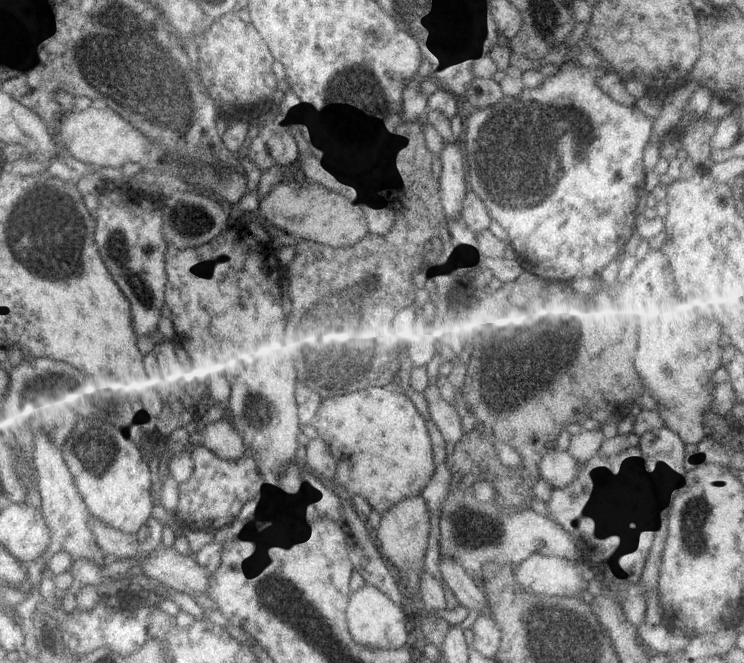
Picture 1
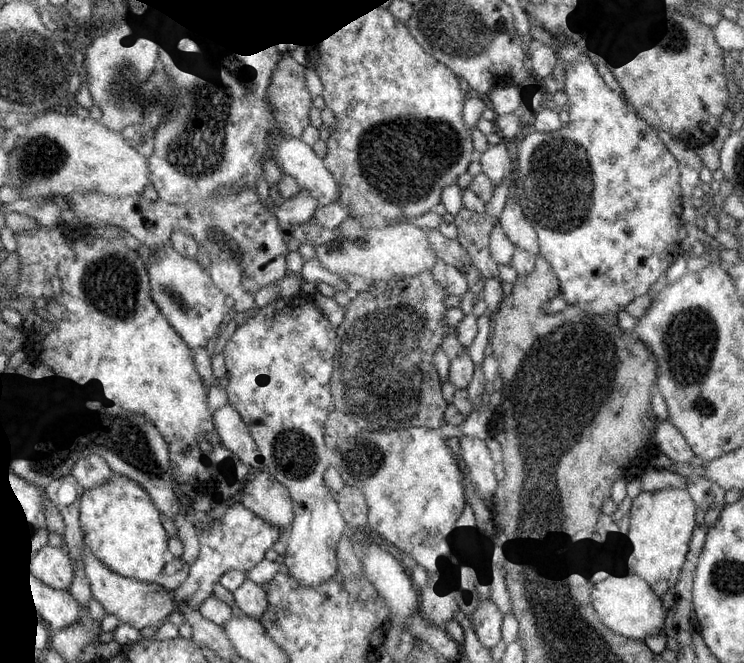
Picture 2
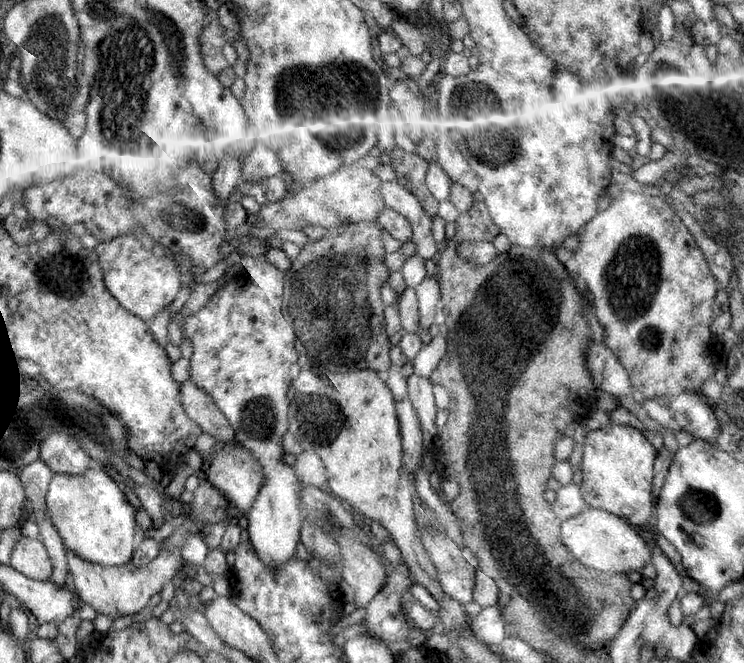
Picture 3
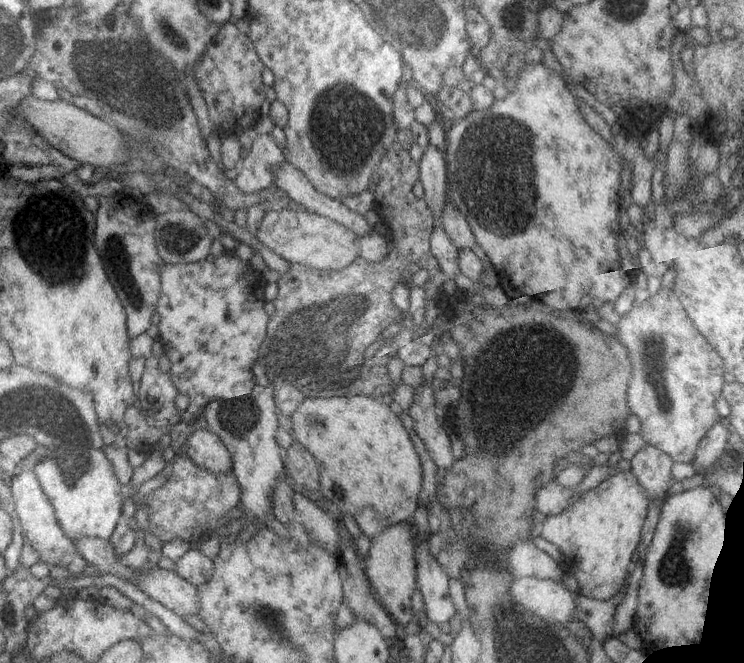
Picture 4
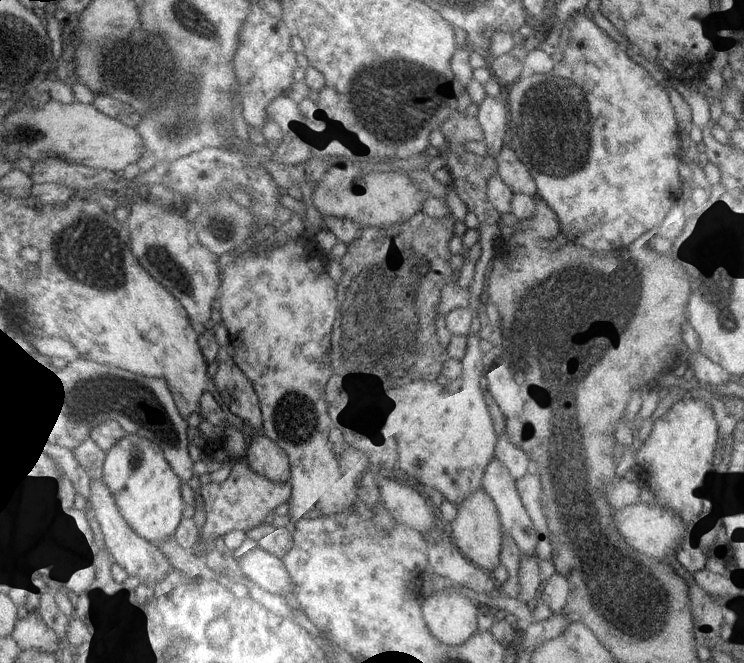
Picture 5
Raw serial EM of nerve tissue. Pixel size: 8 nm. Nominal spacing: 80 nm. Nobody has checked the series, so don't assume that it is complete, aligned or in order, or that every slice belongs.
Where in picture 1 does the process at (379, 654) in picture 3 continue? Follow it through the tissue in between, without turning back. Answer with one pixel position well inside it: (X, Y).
(375, 621)

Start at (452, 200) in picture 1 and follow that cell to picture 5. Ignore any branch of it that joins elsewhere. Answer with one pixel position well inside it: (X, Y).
(492, 116)

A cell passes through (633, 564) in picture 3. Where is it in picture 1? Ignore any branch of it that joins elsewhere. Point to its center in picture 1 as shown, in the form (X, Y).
(546, 575)

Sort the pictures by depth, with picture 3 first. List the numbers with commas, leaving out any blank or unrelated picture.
3, 2, 5, 4, 1

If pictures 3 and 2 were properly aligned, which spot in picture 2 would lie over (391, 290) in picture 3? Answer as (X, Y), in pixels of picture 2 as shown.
(442, 347)

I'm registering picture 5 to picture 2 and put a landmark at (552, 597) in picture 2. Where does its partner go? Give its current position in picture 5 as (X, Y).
(584, 526)

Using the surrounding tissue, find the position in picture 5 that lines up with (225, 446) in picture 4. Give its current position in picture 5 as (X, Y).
(282, 449)

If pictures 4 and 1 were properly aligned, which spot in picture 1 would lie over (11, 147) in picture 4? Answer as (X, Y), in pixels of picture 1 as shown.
(15, 152)

